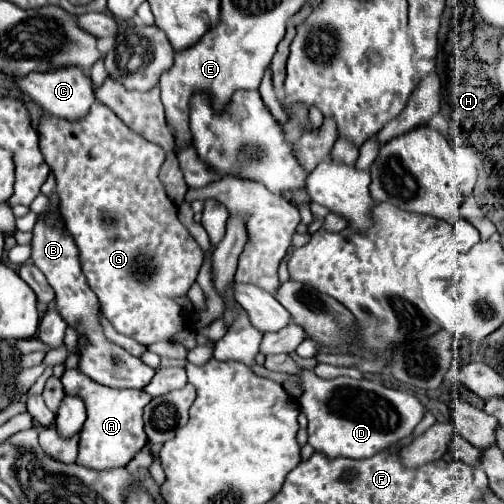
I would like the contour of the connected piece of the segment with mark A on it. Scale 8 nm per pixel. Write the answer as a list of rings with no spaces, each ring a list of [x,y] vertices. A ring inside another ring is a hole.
[[[77,368],[65,370],[61,382],[65,394],[81,398],[87,408],[87,420],[79,434],[79,456],[75,462],[91,470],[111,470],[127,466],[127,462],[147,444],[147,434],[143,430],[143,408],[151,402],[151,396],[143,390],[115,390],[101,386],[83,376]]]

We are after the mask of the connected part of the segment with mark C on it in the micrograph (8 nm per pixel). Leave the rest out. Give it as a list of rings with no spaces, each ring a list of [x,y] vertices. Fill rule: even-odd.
[[[53,68],[51,72],[31,72],[25,78],[17,78],[15,82],[43,110],[67,120],[83,118],[89,112],[91,104],[95,102],[91,78],[87,76],[87,72],[83,72],[83,68]]]

